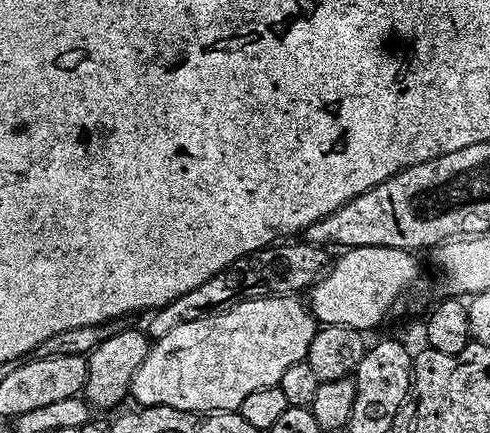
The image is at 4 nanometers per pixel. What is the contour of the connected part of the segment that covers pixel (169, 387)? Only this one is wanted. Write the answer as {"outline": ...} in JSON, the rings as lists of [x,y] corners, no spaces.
{"outline":[[[285,295],[239,301],[230,311],[206,315],[206,319],[194,319],[194,323],[182,323],[182,327],[174,327],[174,331],[155,338],[132,380],[131,400],[136,400],[137,406],[161,405],[198,413],[239,410],[246,395],[262,391],[262,387],[279,385],[289,367],[307,358],[318,322],[311,308],[300,300],[299,296]]]}

